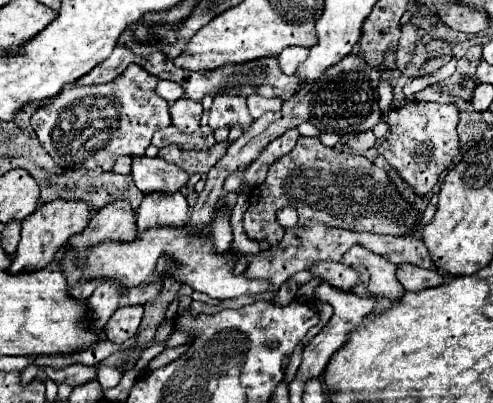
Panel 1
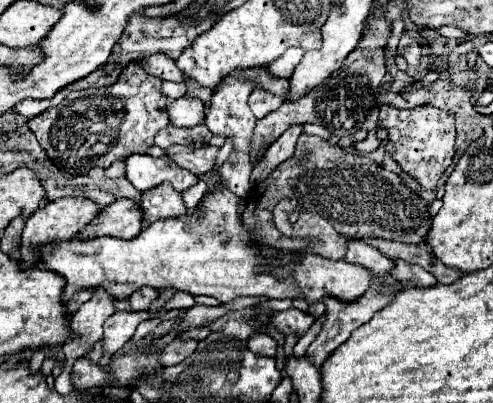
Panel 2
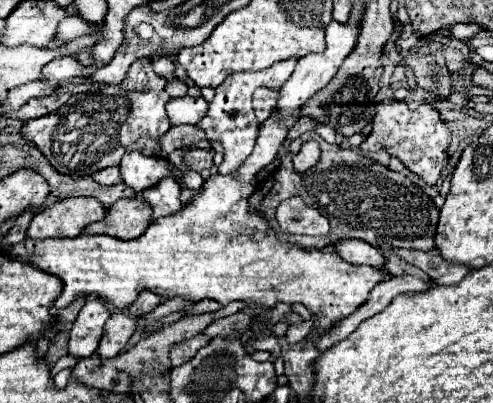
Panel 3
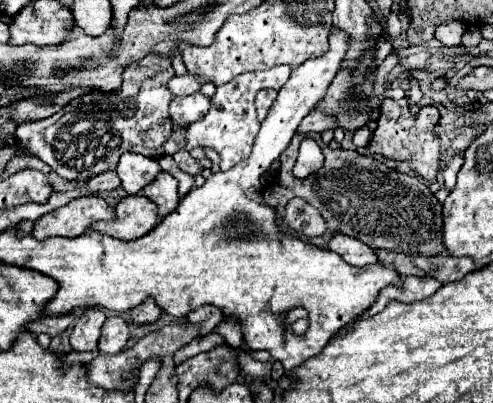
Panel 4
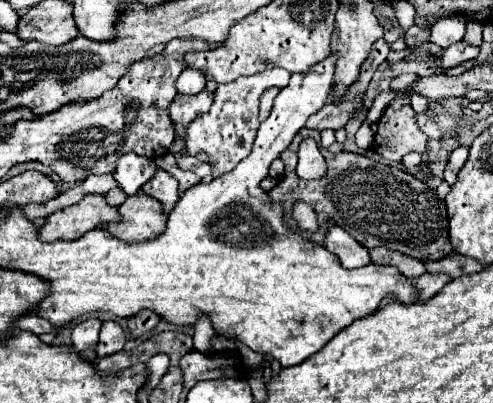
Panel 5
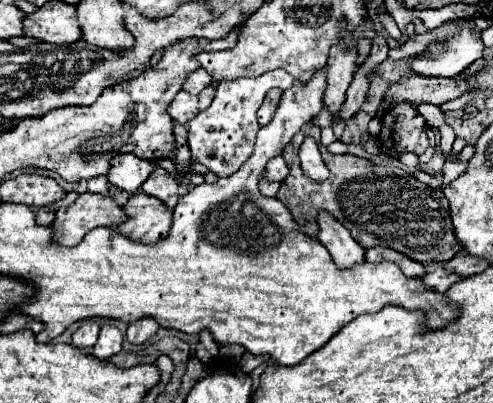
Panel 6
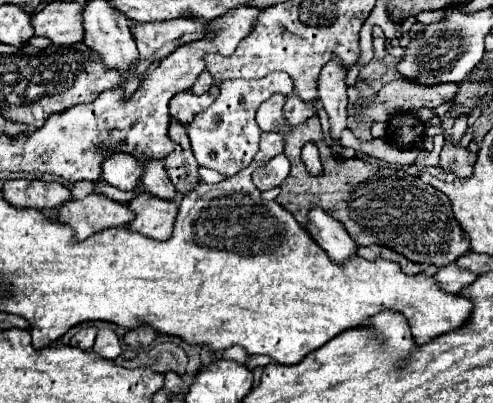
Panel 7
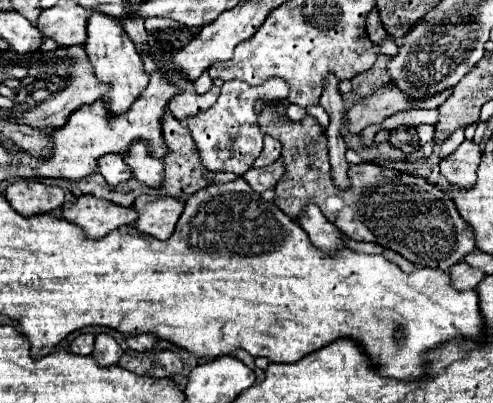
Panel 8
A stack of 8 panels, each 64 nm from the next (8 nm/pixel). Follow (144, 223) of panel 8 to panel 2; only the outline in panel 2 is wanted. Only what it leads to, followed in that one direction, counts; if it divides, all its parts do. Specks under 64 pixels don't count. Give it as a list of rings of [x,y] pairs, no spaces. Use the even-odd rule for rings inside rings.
[[[120,198],[108,204],[76,238],[92,240],[100,236],[112,236],[122,240],[132,240],[142,230],[142,210],[136,202]]]

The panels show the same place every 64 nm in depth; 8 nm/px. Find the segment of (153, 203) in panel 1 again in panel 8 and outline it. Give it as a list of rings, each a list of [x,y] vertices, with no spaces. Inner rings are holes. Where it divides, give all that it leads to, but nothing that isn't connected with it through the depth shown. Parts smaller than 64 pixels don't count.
[[[136,142],[130,146],[128,152],[124,152],[124,158],[128,166],[134,172],[134,178],[150,188],[160,190],[160,184],[164,182],[164,166],[162,160],[156,160],[148,154],[144,142]]]

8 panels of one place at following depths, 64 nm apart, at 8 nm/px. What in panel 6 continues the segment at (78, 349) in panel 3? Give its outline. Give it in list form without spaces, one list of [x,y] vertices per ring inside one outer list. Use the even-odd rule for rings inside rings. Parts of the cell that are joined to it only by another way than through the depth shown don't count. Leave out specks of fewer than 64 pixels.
[[[86,320],[86,322],[82,322],[82,326],[74,332],[74,342],[72,342],[72,344],[74,344],[76,348],[82,348],[82,350],[92,348],[92,346],[96,344],[96,340],[98,340],[98,332],[100,332],[98,322]]]

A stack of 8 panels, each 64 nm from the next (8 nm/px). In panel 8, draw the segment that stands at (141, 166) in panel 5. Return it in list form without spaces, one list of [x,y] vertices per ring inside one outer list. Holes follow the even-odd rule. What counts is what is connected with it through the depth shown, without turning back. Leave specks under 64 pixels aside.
[[[108,154],[98,160],[98,170],[110,186],[120,186],[132,178],[132,170],[124,162],[122,154]]]

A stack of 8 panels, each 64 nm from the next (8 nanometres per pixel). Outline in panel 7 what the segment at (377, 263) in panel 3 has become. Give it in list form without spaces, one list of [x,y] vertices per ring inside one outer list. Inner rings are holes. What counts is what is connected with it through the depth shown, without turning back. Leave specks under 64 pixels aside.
[[[312,208],[308,218],[310,218],[310,224],[308,224],[310,236],[326,250],[332,262],[344,264],[348,258],[356,256],[358,246],[348,236],[346,228],[340,222],[332,220],[332,216],[322,212],[320,208]]]

